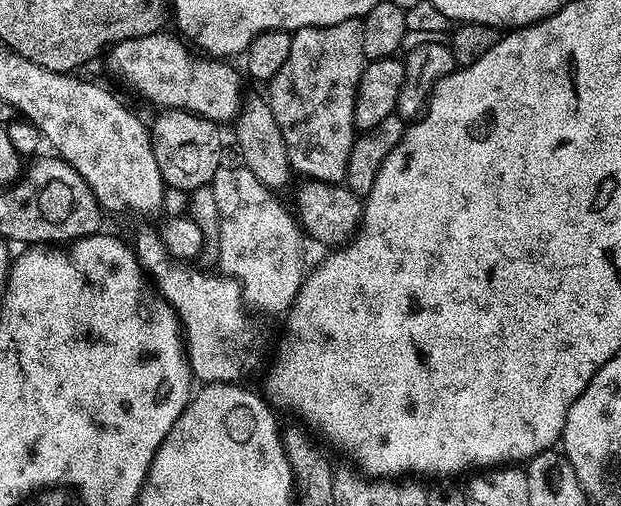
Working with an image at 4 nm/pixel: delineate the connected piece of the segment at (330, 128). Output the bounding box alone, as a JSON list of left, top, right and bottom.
[267,19,367,185]

